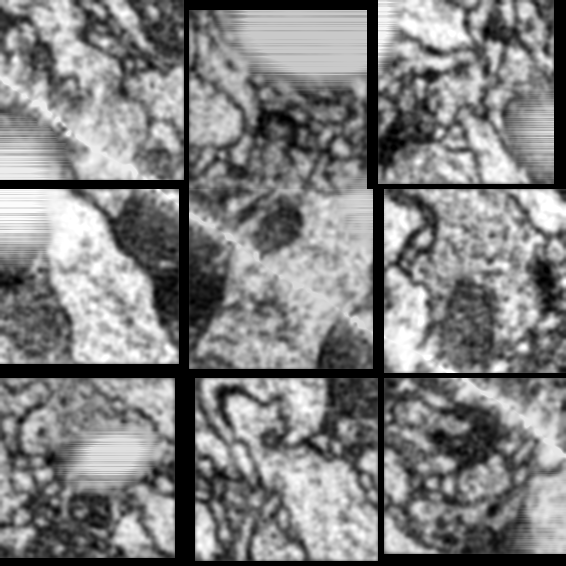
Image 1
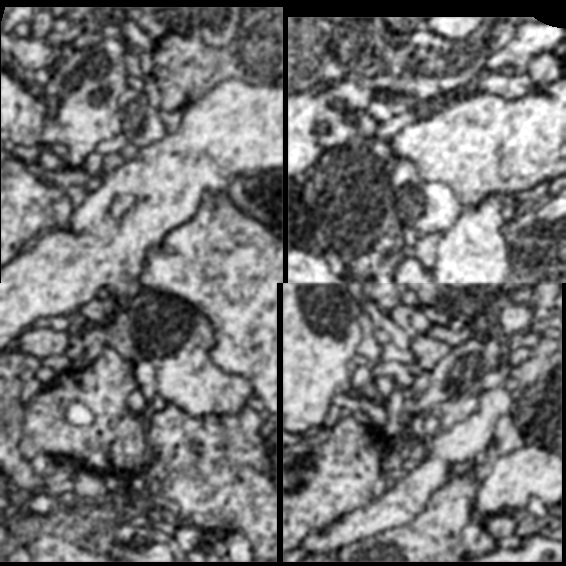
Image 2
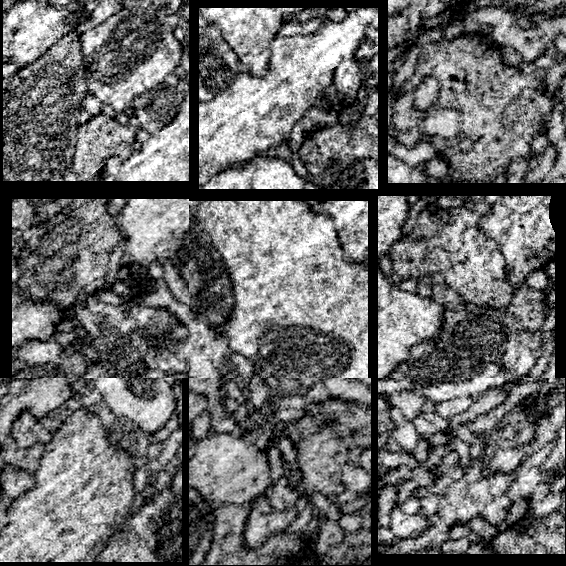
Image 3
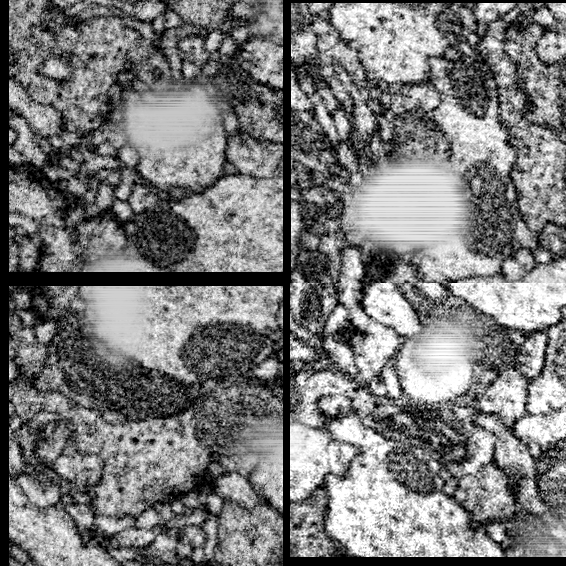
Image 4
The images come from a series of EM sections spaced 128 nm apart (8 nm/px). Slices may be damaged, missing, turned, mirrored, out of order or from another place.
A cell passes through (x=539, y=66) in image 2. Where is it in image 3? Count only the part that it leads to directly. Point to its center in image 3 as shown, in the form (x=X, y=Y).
(x=14, y=482)

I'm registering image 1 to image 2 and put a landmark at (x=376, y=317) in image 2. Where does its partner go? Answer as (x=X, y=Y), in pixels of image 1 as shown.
(x=287, y=186)

